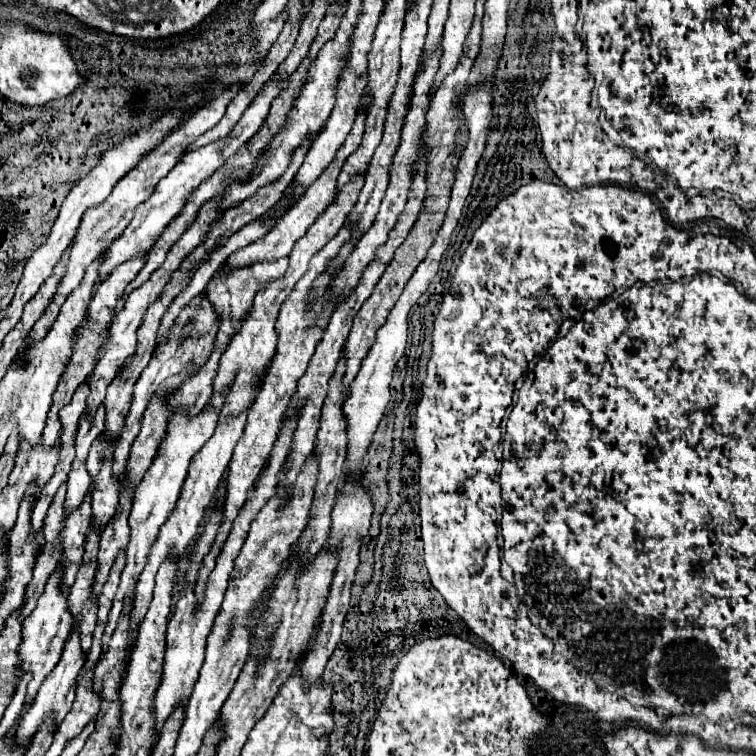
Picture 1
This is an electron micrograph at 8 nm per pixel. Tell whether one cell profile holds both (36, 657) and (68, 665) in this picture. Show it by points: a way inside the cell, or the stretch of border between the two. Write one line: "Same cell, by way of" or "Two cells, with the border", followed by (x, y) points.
Two cells, with the border (40, 687), (45, 677), (49, 676), (49, 673), (53, 671), (55, 665), (59, 662), (69, 637)

